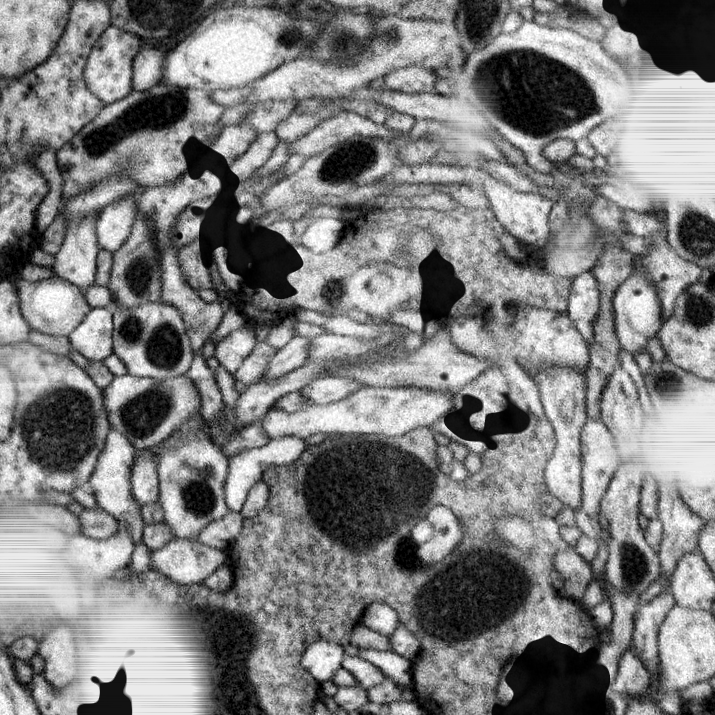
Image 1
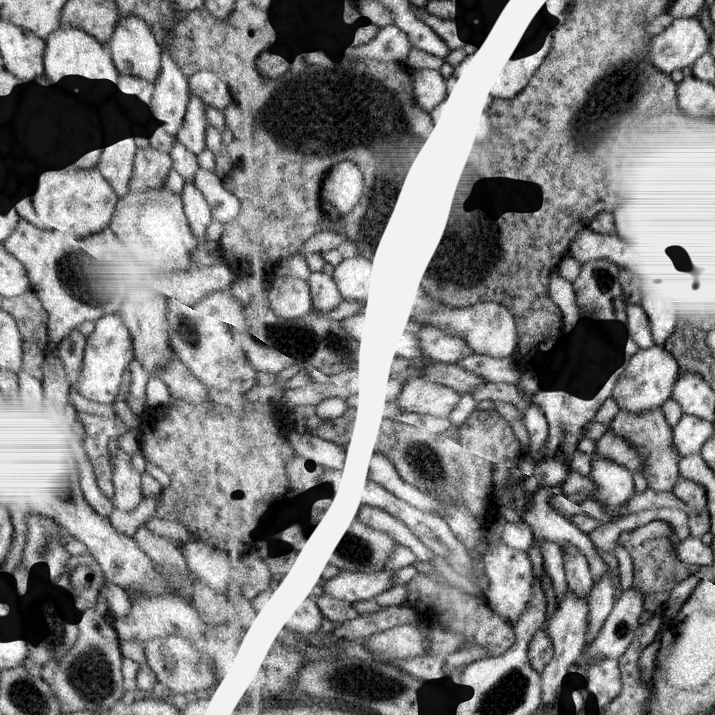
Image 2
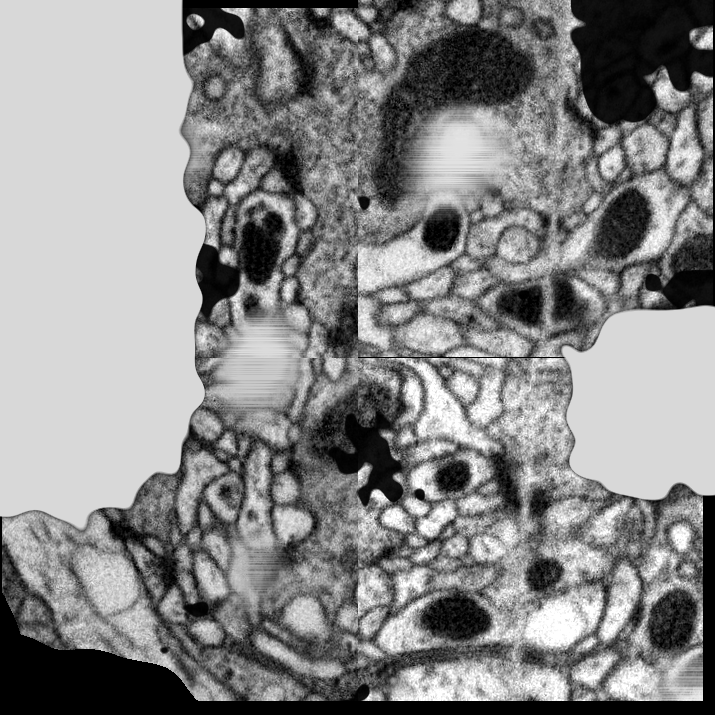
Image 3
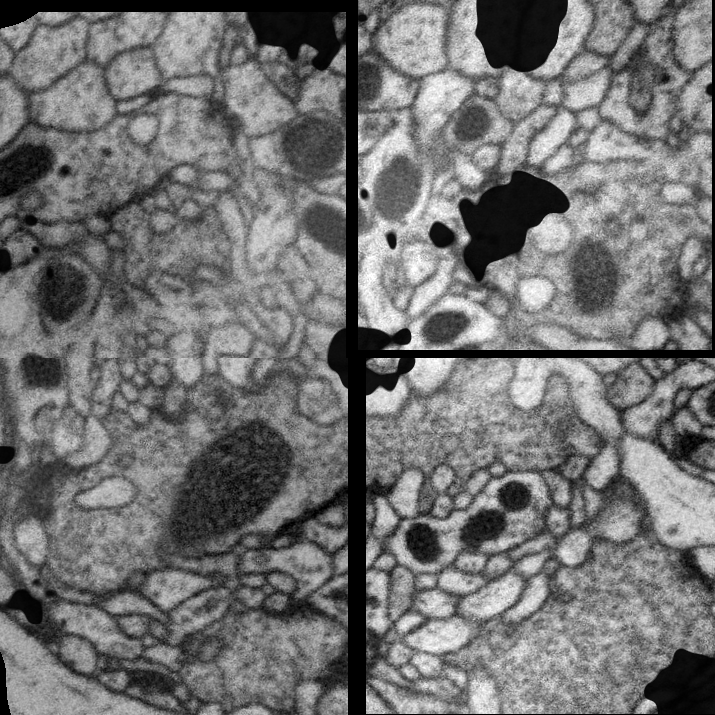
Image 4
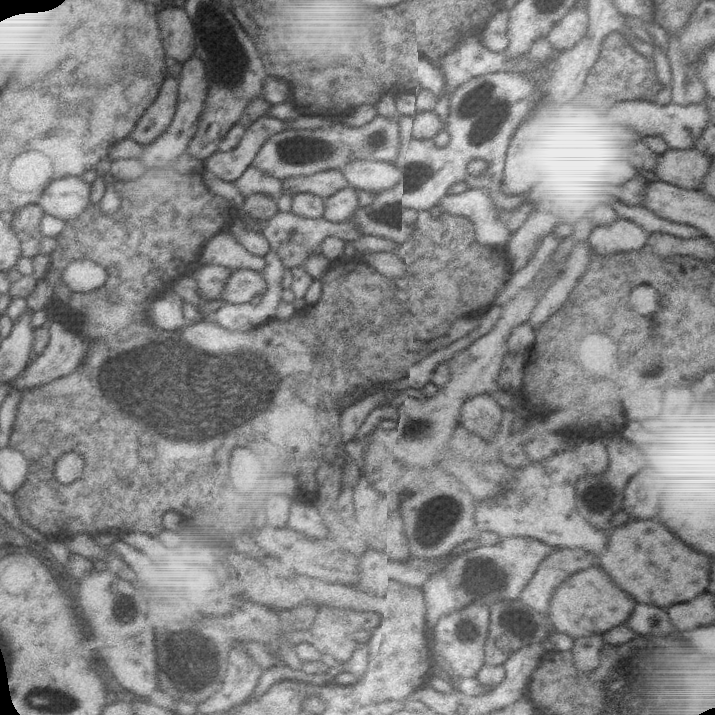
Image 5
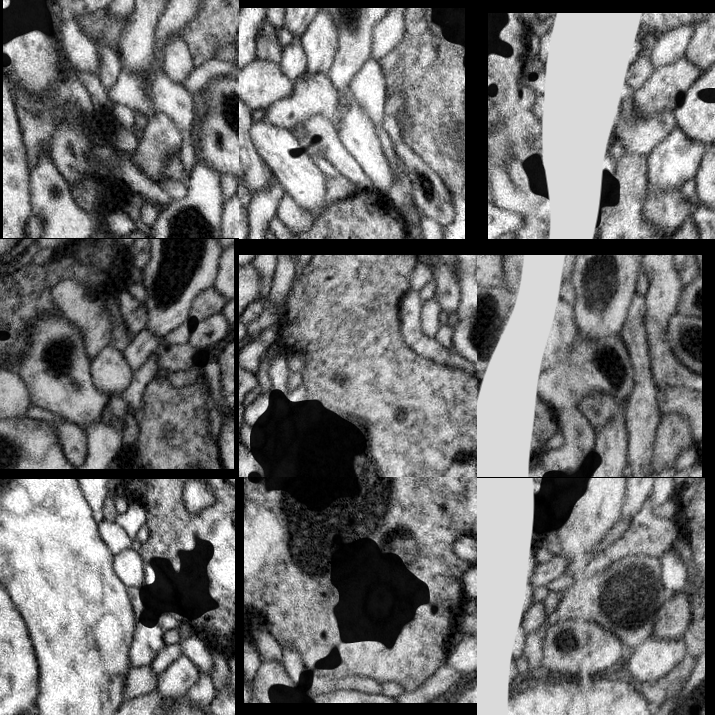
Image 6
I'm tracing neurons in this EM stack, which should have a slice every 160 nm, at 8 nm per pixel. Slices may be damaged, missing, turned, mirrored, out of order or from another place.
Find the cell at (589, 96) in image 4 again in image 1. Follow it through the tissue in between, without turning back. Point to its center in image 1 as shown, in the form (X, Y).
(695, 645)

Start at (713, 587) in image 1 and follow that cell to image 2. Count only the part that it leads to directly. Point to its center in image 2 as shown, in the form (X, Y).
(114, 164)

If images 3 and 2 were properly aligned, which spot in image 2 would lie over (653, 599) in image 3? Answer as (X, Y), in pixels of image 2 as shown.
(102, 637)

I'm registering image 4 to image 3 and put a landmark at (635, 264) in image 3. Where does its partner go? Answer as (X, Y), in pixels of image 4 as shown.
(376, 148)

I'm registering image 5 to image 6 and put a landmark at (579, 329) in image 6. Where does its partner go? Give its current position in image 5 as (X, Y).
(438, 493)

